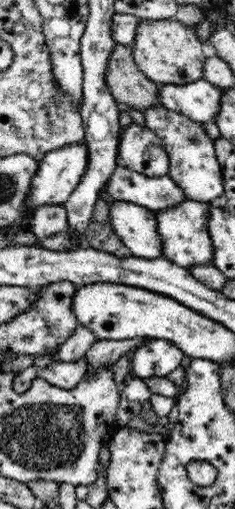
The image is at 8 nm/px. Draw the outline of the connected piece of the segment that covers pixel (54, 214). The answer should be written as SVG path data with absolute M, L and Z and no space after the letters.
M63 204L58 206L40 206L34 210L30 230L38 241L57 235L67 228L67 211Z

